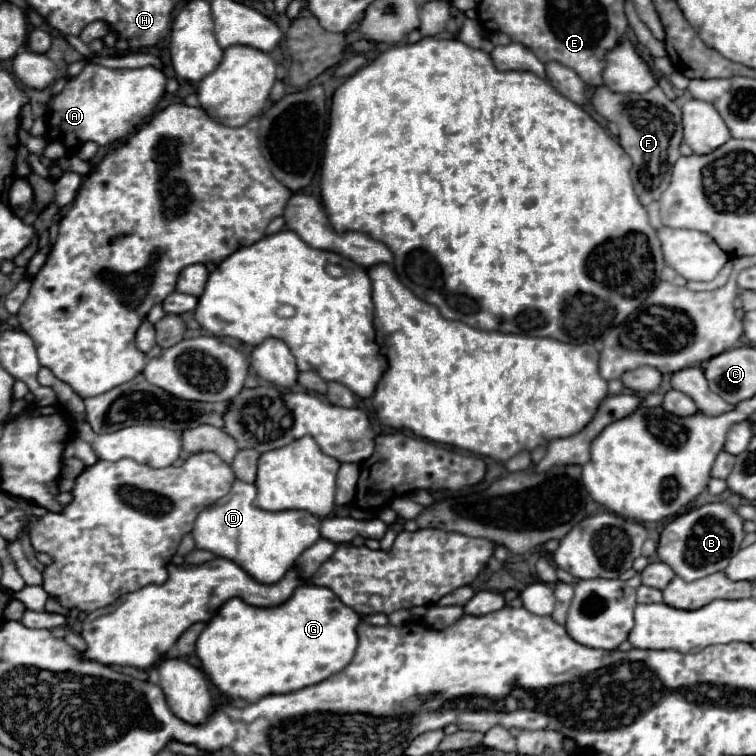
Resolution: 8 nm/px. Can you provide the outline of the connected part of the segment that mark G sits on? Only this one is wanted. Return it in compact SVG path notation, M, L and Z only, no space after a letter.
M303 583L285 603L275 607L253 607L243 599L229 599L207 623L205 631L197 639L195 653L203 663L205 675L211 679L213 685L217 685L221 693L255 703L265 695L291 693L321 683L337 671L345 669L357 649L359 621L361 615L341 603L341 599L333 591L313 583Z

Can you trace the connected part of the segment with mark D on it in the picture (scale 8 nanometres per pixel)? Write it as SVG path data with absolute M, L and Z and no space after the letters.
M235 481L225 497L199 513L191 535L197 549L225 557L237 563L255 581L273 585L281 581L295 559L319 539L319 519L307 511L263 511L255 507L255 495L255 485Z

